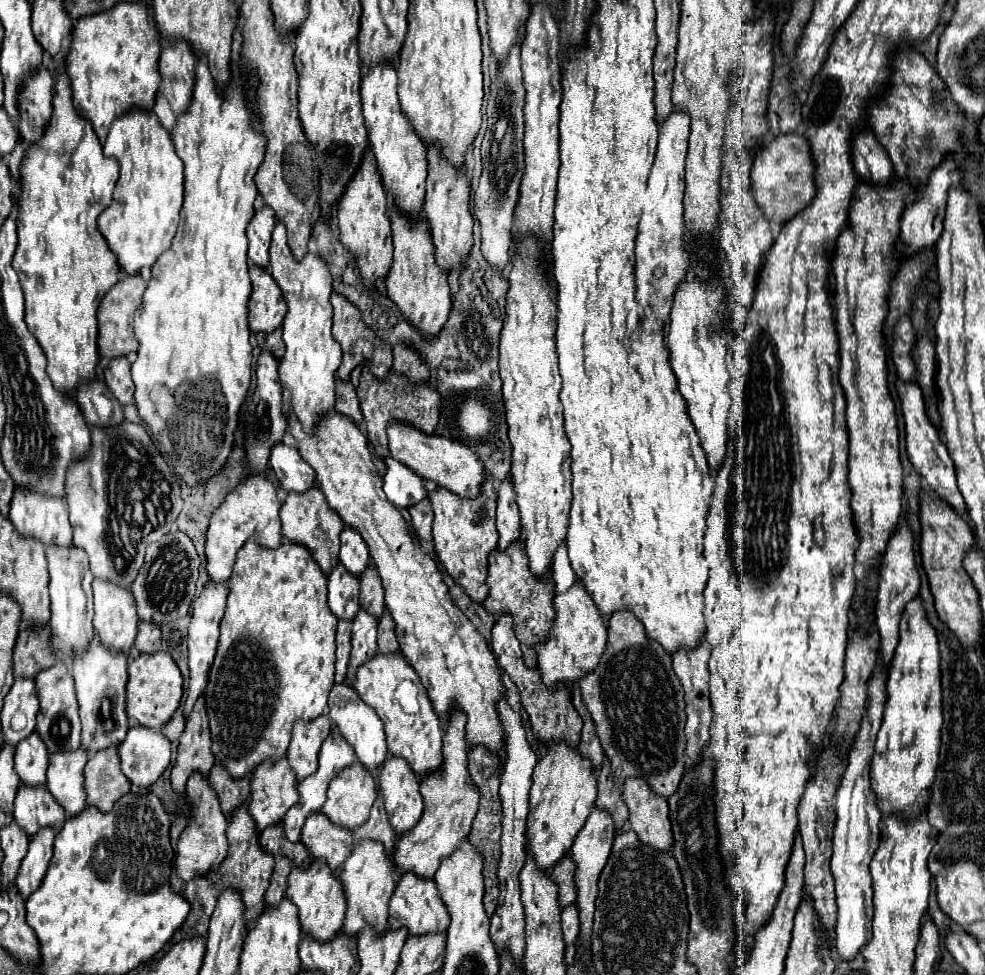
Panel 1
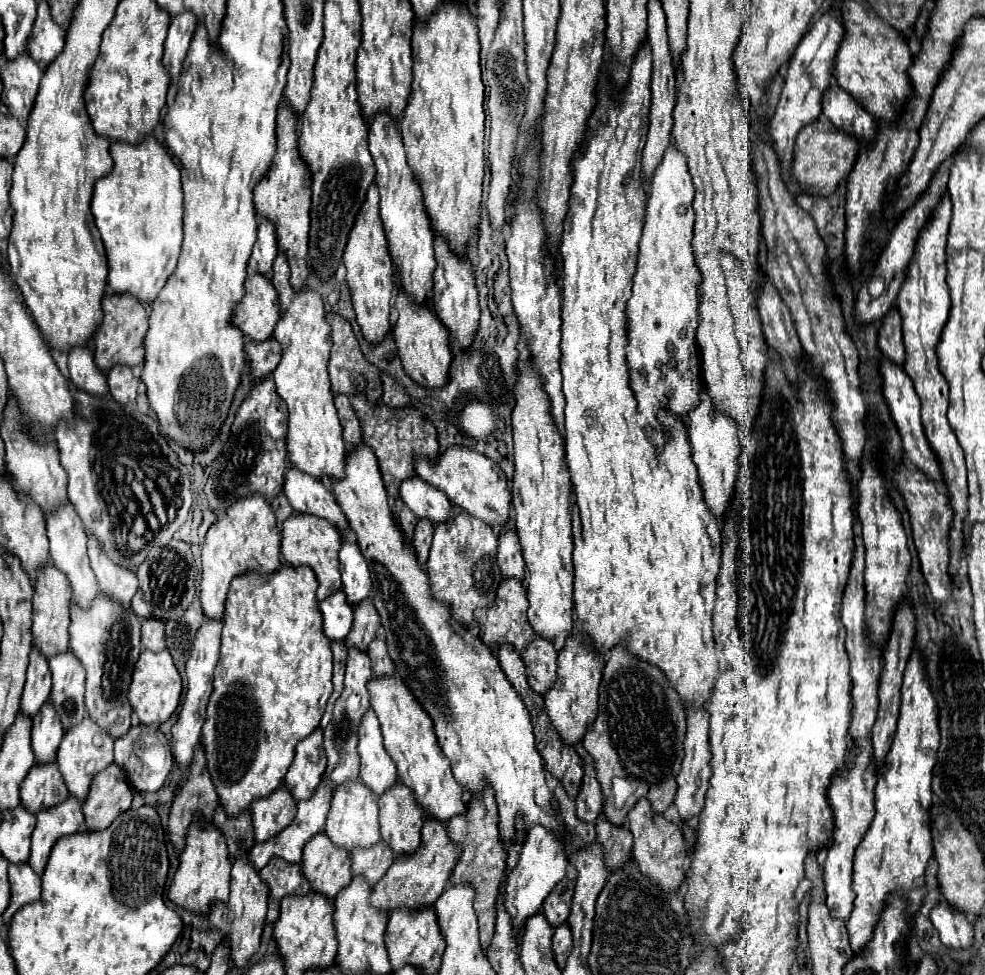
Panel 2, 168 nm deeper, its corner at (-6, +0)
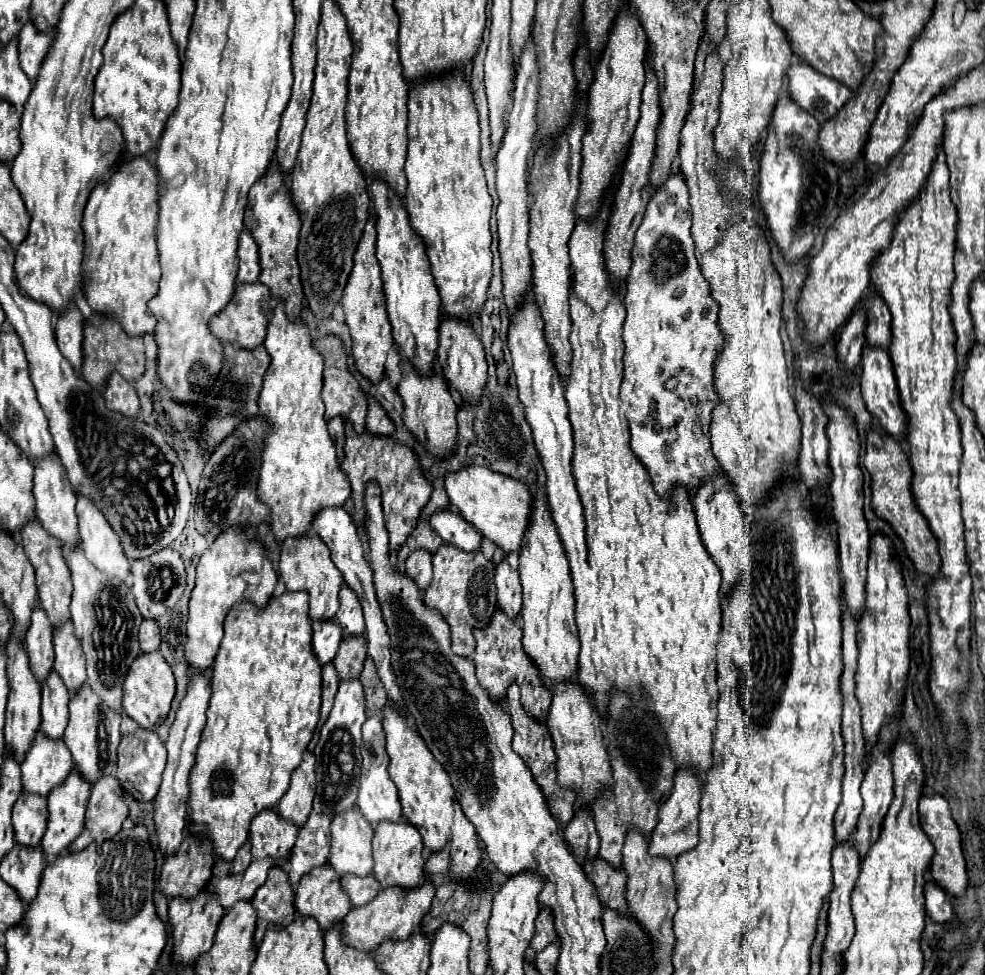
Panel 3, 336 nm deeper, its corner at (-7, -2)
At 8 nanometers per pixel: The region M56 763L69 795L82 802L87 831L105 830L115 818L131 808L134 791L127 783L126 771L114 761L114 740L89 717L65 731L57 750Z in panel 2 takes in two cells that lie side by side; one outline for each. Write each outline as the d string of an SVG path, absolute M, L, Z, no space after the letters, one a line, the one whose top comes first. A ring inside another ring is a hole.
M85 717L78 726L71 727L65 731L65 735L57 750L56 763L61 776L63 776L64 786L69 795L74 796L82 803L87 799L89 788L93 777L100 770L106 769L114 761L114 740L111 739L106 730L102 730L95 725L89 717Z
M115 761L106 769L100 770L95 774L91 782L87 799L82 803L82 812L87 831L105 830L112 824L115 818L121 813L131 808L134 798L134 791L127 783L127 775L124 768L121 768Z

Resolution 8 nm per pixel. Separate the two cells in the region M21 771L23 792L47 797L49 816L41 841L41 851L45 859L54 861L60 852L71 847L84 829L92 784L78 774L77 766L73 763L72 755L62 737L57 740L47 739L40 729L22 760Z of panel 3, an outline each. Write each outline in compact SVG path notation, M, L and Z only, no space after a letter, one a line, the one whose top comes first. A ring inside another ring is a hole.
M39 729L21 763L23 792L47 797L52 788L64 783L73 765L62 737L47 739Z
M74 764L71 773L63 784L57 784L47 796L48 822L45 827L44 837L41 841L41 851L45 859L54 861L60 852L68 850L72 842L80 836L84 829L84 819L87 802L90 799L92 784L78 774Z

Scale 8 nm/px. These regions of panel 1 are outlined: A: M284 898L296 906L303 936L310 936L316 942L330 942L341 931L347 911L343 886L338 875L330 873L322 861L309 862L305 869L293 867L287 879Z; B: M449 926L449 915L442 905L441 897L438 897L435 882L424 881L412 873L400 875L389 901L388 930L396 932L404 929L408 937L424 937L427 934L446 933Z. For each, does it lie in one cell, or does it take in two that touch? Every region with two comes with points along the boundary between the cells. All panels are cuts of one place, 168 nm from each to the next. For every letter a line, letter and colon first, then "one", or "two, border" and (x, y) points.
A: one
B: one

